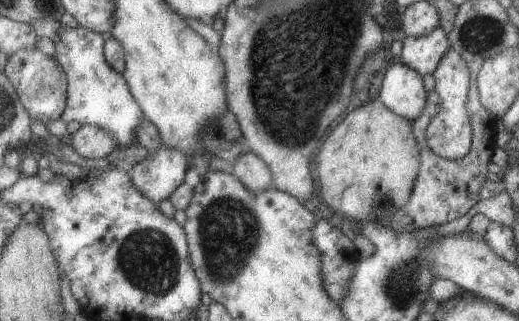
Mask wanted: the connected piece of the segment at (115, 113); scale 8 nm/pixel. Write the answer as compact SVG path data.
M83 27L66 28L54 43L54 59L66 75L66 101L60 119L64 124L78 121L80 125L95 125L108 131L116 146L130 147L136 144L136 129L144 115L134 101L122 74L116 73L104 59L105 37Z

